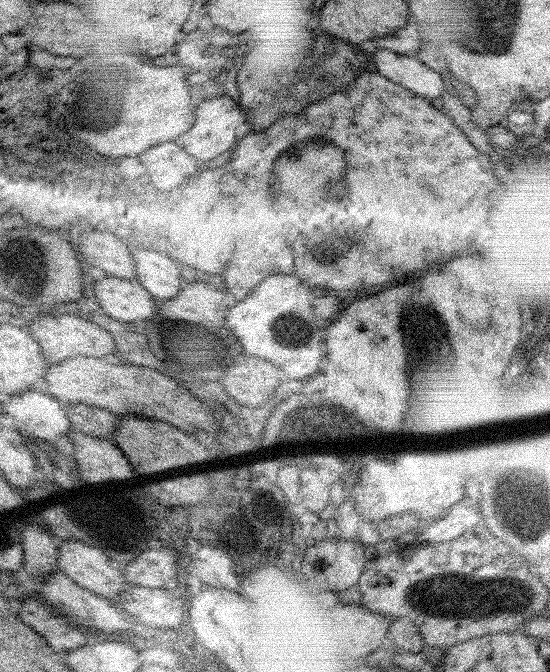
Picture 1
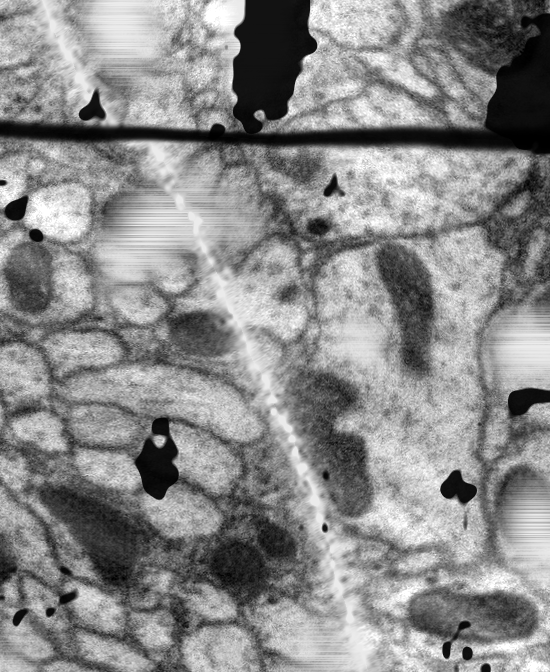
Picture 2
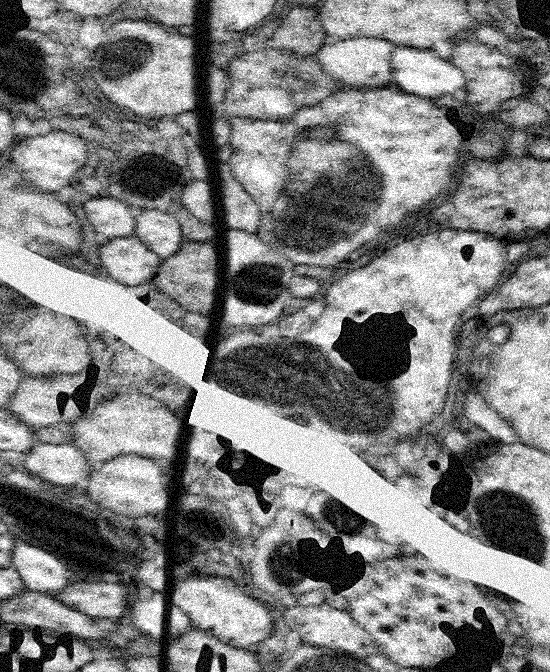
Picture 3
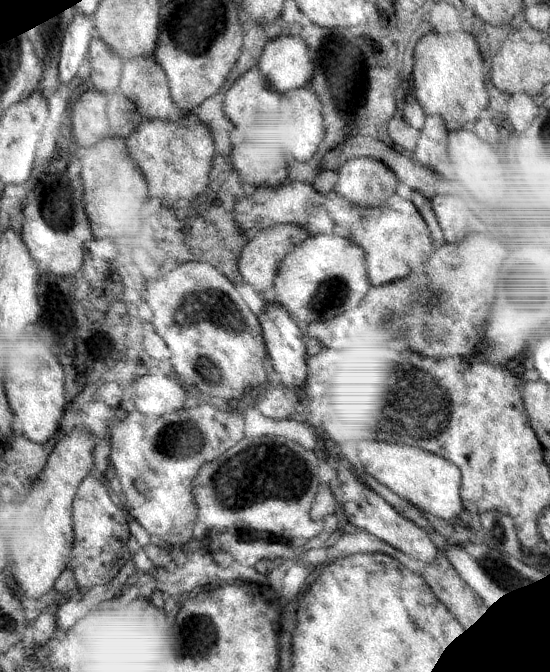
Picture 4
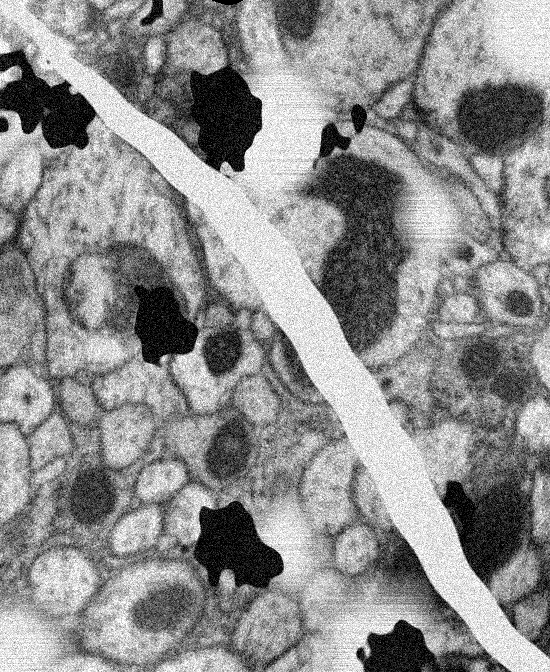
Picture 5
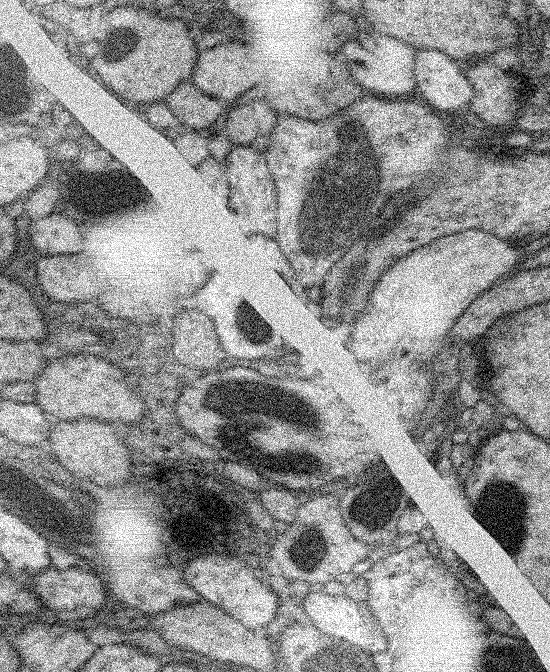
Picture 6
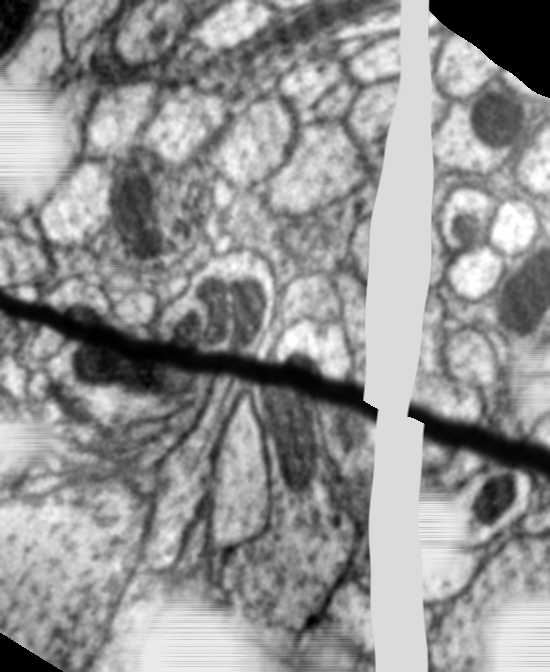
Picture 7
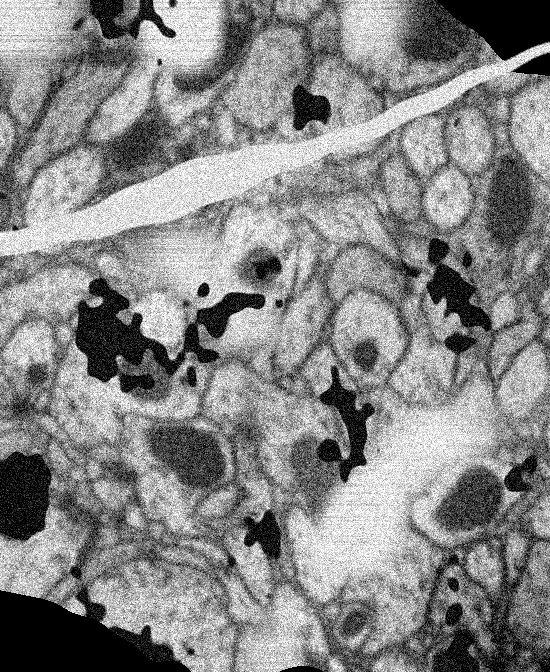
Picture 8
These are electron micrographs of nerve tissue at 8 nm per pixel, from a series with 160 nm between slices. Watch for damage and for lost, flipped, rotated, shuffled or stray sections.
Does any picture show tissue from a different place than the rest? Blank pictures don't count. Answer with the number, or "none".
none

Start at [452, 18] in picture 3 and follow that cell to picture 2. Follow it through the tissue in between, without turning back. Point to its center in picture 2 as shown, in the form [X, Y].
[360, 16]

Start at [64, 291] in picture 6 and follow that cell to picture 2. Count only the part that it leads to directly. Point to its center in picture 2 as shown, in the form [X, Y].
[138, 305]

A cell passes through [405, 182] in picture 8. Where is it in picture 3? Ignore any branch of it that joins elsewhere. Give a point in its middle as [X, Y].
[194, 279]

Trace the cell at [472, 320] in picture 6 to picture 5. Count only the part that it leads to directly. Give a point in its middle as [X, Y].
[254, 14]

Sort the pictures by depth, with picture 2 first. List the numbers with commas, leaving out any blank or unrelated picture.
2, 1, 5, 3, 6, 7, 4, 8

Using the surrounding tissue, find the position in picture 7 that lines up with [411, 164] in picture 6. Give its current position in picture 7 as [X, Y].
[339, 513]

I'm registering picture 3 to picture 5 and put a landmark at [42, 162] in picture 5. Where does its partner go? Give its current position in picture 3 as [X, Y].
[446, 88]

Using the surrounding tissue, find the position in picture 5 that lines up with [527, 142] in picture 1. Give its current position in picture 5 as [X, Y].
[100, 56]

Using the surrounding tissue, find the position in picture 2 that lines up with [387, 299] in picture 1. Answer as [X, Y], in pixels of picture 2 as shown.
[376, 248]

